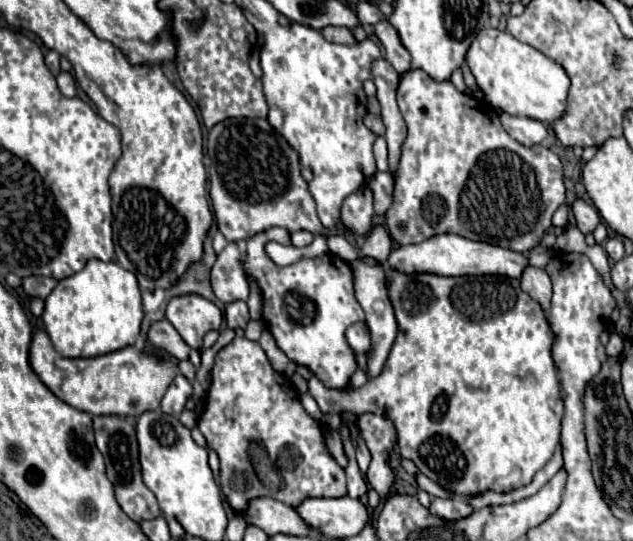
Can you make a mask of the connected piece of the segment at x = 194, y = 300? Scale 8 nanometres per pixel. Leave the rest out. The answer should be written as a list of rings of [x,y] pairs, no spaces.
[[[183,295],[169,301],[167,319],[189,347],[201,349],[205,333],[211,331],[211,327],[221,327],[223,313],[217,305],[199,295]]]

